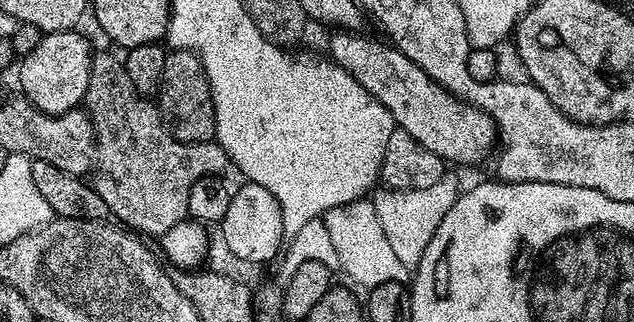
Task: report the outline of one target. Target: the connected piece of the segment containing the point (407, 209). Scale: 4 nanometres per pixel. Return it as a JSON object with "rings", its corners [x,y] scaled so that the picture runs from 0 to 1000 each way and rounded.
{"rings":[[[703,540],[672,584],[607,584],[599,593],[590,593],[585,618],[591,665],[598,665],[598,689],[604,699],[604,727],[610,727],[610,755],[636,826],[656,839],[667,801],[667,776],[674,776],[674,752],[680,752],[686,714],[692,714],[692,689],[699,689],[705,652],[718,640],[724,606],[721,559],[713,540]]]}

